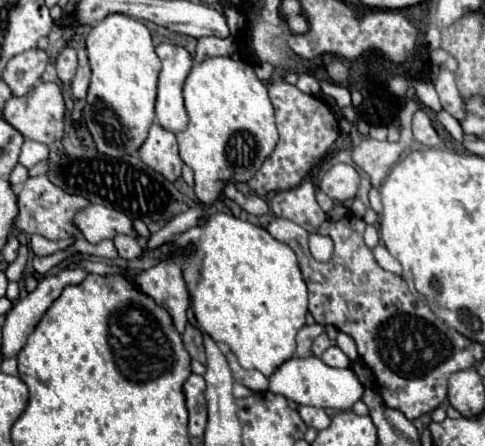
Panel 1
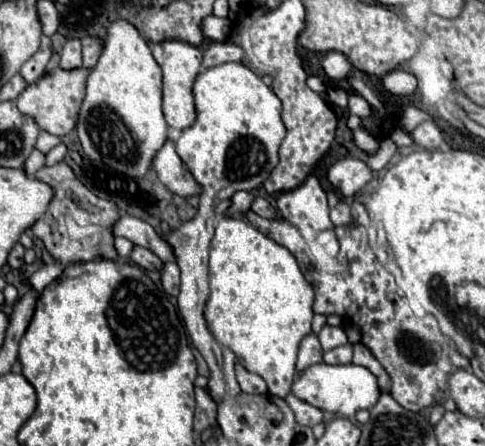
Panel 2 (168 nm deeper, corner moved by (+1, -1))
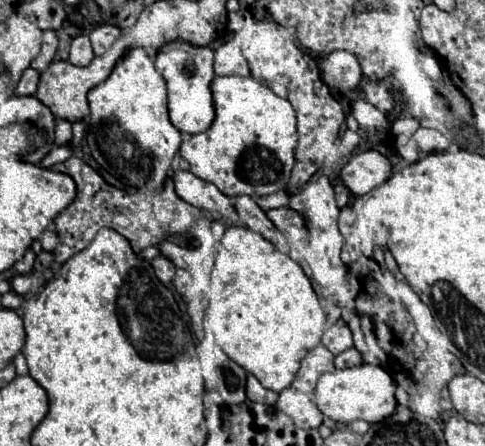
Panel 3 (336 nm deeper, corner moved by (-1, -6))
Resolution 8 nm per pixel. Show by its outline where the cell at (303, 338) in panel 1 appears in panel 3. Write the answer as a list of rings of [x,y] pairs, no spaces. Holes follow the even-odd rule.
[[[318,345],[312,351],[308,351],[306,357],[302,359],[302,363],[300,363],[300,369],[298,369],[296,377],[294,377],[292,387],[302,391],[304,395],[312,395],[318,377],[322,373],[334,369],[332,359],[334,359],[334,355],[326,347],[322,347],[322,345]]]

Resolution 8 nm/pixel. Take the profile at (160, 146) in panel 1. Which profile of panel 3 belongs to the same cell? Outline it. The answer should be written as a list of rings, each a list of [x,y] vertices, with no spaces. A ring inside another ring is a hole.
[[[176,171],[174,175],[174,189],[180,199],[186,203],[206,209],[206,211],[216,211],[222,215],[222,219],[234,219],[234,207],[230,203],[228,195],[222,195],[212,183],[196,177],[190,171]]]

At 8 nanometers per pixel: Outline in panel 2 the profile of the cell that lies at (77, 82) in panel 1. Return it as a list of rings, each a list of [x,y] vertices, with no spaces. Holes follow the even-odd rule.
[[[90,36],[82,38],[82,58],[84,58],[84,68],[96,66],[100,48],[102,48],[102,42],[100,42],[98,38],[90,38]]]

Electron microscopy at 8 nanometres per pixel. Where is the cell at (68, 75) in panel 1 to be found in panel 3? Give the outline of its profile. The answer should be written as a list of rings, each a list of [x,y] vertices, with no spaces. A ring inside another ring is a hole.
[[[86,35],[76,37],[76,39],[72,41],[72,45],[70,45],[70,59],[68,59],[68,61],[70,61],[72,65],[84,67],[84,65],[88,65],[92,59],[94,59],[94,51],[92,51],[90,39],[88,39]]]

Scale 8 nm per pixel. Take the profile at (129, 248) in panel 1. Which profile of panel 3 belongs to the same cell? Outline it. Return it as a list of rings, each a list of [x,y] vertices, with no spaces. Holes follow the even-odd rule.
[[[156,257],[150,265],[154,267],[154,273],[156,273],[156,277],[158,277],[162,283],[170,283],[170,281],[174,279],[176,267],[174,267],[166,257]]]

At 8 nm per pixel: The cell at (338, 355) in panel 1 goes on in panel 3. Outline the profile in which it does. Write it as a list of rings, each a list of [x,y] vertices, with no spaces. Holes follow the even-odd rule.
[[[352,347],[348,351],[342,351],[340,355],[334,357],[334,365],[336,367],[352,367],[352,365],[358,365],[360,363],[360,353]]]

